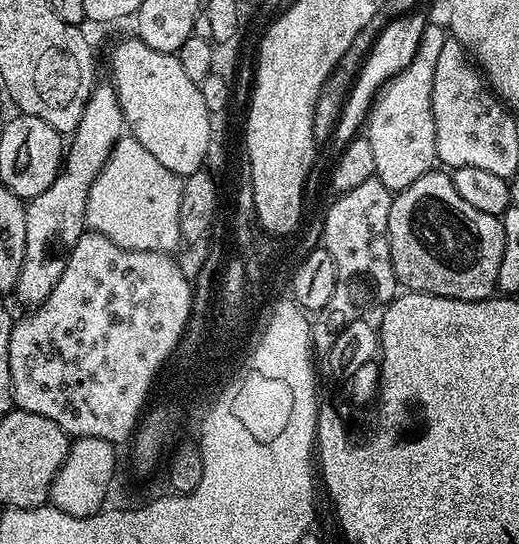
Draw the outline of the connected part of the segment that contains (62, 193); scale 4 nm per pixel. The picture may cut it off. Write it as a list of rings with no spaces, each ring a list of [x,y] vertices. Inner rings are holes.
[[[95,84],[90,92],[84,115],[74,129],[72,140],[64,149],[64,171],[46,191],[26,201],[24,215],[24,267],[20,271],[16,296],[33,307],[46,301],[60,275],[64,275],[66,261],[74,250],[74,244],[87,228],[86,203],[92,191],[92,183],[100,175],[104,163],[114,150],[114,144],[124,136],[126,121],[122,118],[120,99],[113,84]]]

